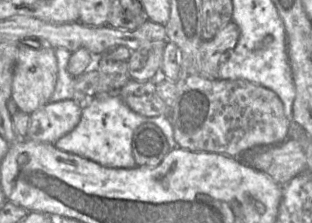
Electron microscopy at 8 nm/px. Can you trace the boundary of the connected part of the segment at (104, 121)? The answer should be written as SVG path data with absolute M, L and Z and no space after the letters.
M118 93L94 96L87 100L83 104L81 118L76 127L53 144L60 150L95 161L102 166L134 168L136 163L132 155L132 136L135 129L146 122L154 123L163 131L170 149L176 146L169 116L147 117L140 115L129 108Z

